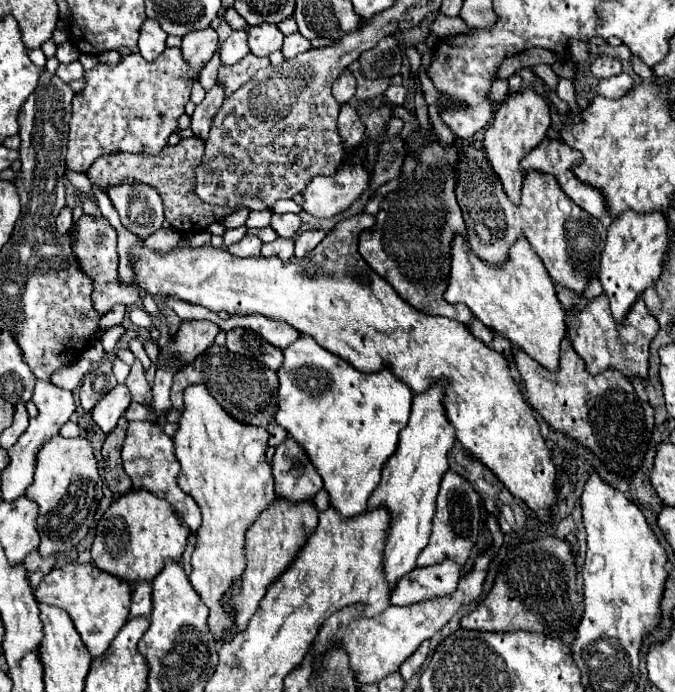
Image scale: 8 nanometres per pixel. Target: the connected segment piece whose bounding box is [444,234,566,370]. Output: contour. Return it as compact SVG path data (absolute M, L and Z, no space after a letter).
M462 234L454 236L450 252L450 280L444 300L450 304L464 302L488 328L506 336L514 346L528 352L542 366L556 370L560 342L566 336L566 312L560 308L554 284L540 258L532 252L528 240L520 236L512 244L504 264L490 264L482 260Z

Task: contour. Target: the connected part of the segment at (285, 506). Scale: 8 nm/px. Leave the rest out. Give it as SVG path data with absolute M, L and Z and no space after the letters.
M280 496L266 508L262 514L256 518L256 522L248 528L246 532L246 542L244 542L244 552L246 552L246 570L242 574L242 580L234 584L230 592L228 604L236 608L236 632L244 630L258 610L260 600L266 594L266 588L272 580L276 580L282 570L288 568L290 560L298 554L300 546L304 546L306 538L314 532L318 524L318 508L314 506L312 500L302 500L300 502L290 502L282 500Z

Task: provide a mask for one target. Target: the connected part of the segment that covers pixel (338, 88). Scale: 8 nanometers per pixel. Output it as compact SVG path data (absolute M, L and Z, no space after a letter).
M344 70L344 72L340 74L340 78L334 82L332 94L336 96L336 100L338 100L340 104L344 104L344 102L352 102L354 92L356 92L356 78L352 76L350 70Z

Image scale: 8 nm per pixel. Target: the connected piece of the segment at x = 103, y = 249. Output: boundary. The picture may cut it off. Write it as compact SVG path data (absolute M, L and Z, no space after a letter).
M84 214L78 222L76 222L76 242L72 244L76 258L80 260L80 266L88 272L88 276L92 276L94 280L94 292L92 292L92 300L96 304L96 310L100 314L106 314L112 306L122 304L126 308L134 306L134 302L138 300L138 288L134 286L126 286L122 288L118 282L118 252L116 252L116 230L110 226L110 222L102 216L88 216Z

